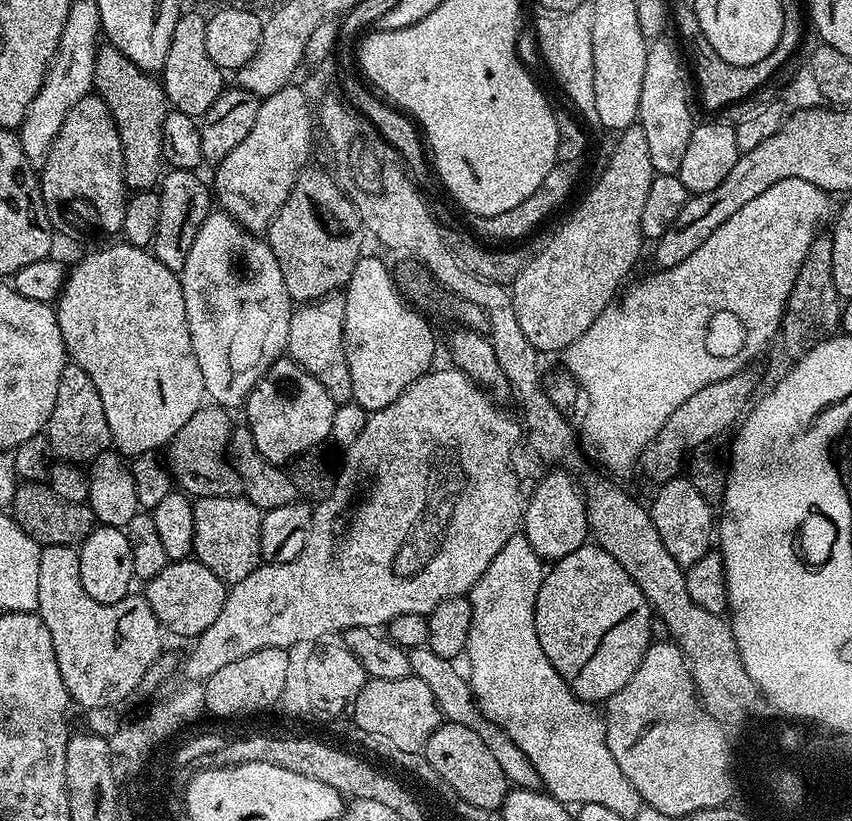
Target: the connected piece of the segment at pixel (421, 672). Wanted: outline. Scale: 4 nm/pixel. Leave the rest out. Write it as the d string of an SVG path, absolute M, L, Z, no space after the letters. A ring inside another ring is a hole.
M426 646L411 649L408 652L408 661L414 675L422 682L426 682L426 686L430 686L430 694L434 694L434 698L438 702L441 717L449 724L470 726L470 730L474 730L474 734L478 734L478 738L482 738L482 742L486 742L486 747L490 749L490 754L494 754L498 766L502 766L502 774L506 774L509 785L533 790L541 787L540 775L538 770L534 770L530 758L526 758L526 754L522 754L522 750L518 748L516 743L480 711L480 705L473 697L472 686L467 675L461 669L459 672L453 661L438 658L438 654L434 654L434 650L430 650Z

